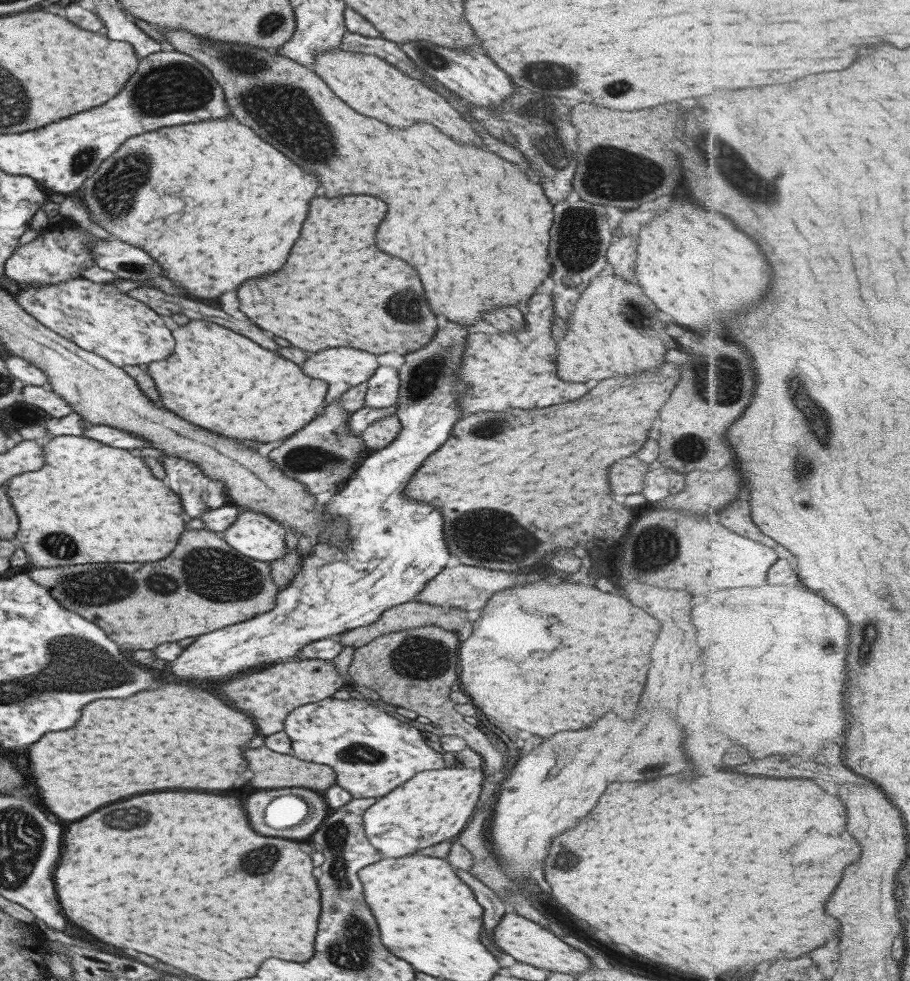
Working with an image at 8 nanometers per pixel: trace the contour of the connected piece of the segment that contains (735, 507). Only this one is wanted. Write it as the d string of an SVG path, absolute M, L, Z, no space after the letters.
M738 497L726 508L723 508L717 516L718 520L729 530L733 530L741 536L747 536L751 540L757 540L761 544L769 544L771 547L777 546L777 542L771 537L767 538L751 520L751 504L747 499Z

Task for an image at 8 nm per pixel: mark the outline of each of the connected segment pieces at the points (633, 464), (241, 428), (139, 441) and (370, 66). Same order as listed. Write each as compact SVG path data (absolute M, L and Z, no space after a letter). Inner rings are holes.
M627 456L609 466L607 478L613 494L628 495L639 493L643 488L644 474L654 465L639 462L638 458Z
M189 320L175 328L175 350L167 360L147 364L161 406L183 420L221 436L275 442L291 436L321 410L327 383L309 378L277 354L245 336L206 320Z
M103 424L87 425L82 430L81 435L111 448L120 448L128 451L150 447L150 444L144 438L140 438L140 436L135 436L130 432L117 430Z
M339 48L316 53L313 72L329 87L329 90L355 112L385 122L395 128L405 128L415 122L432 124L451 140L471 146L483 146L477 131L435 90L423 82L405 76L389 62L372 54L359 54Z

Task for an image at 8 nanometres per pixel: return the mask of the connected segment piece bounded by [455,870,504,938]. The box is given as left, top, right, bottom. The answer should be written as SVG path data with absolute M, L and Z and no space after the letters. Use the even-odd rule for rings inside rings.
M455 870L455 876L459 876L461 882L465 882L473 894L475 894L475 900L483 906L483 928L487 930L489 938L491 938L491 932L495 928L495 924L499 922L499 918L504 915L504 907L501 900L493 894L493 891L489 888L485 888L479 880L475 880L471 874L463 872L463 870Z

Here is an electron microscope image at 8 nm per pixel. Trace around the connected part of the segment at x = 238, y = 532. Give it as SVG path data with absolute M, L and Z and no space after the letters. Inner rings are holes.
M241 512L220 535L234 551L270 563L289 552L284 543L286 530L281 526L265 516Z

